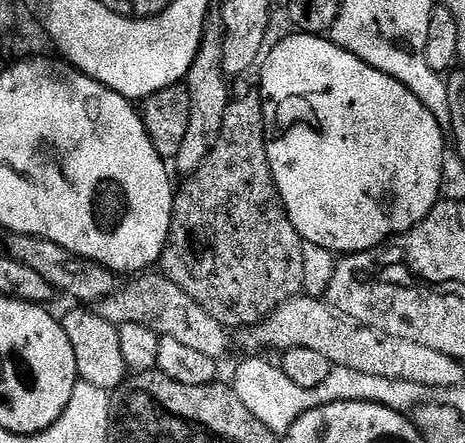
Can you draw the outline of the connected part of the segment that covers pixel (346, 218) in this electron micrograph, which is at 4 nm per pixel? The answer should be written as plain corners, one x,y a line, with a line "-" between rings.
290,33
286,39
281,39
268,52
261,71
261,108
265,118
265,140
267,140
267,161
271,165
271,173
275,185
281,194
283,205
287,209
287,217
291,225
301,234
302,240
310,248
322,247
325,251
341,251
345,255
355,255
358,251
372,251
374,247
380,247
396,240
398,237
418,227
431,213
431,209
442,198
441,178
445,175
445,143
447,147
446,132
435,121
435,117
399,81
387,77
387,73
379,73
379,69
371,69
359,57
355,57
349,51
344,51
339,45
335,45
332,38
320,35
307,35

